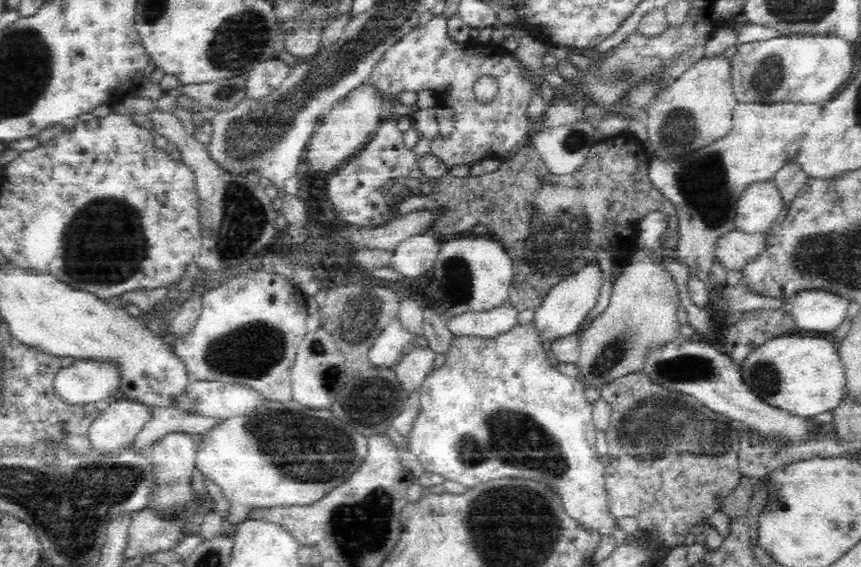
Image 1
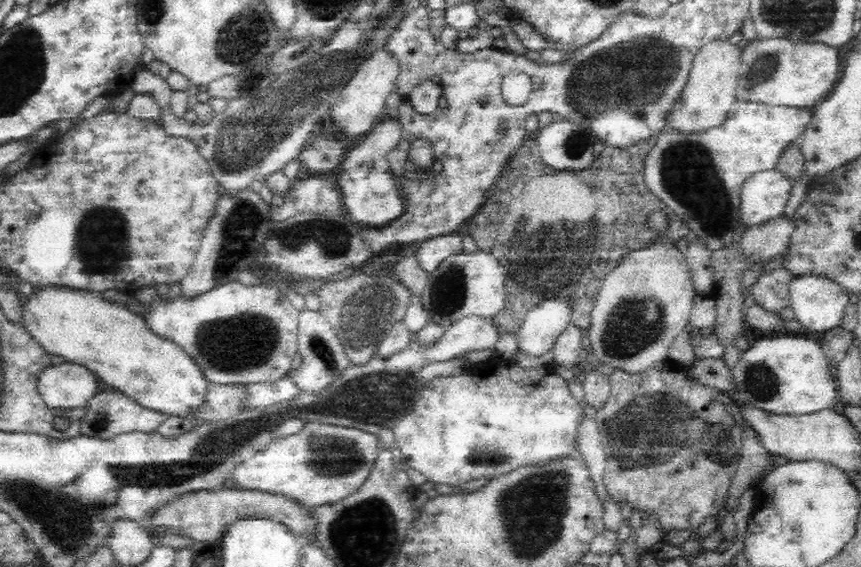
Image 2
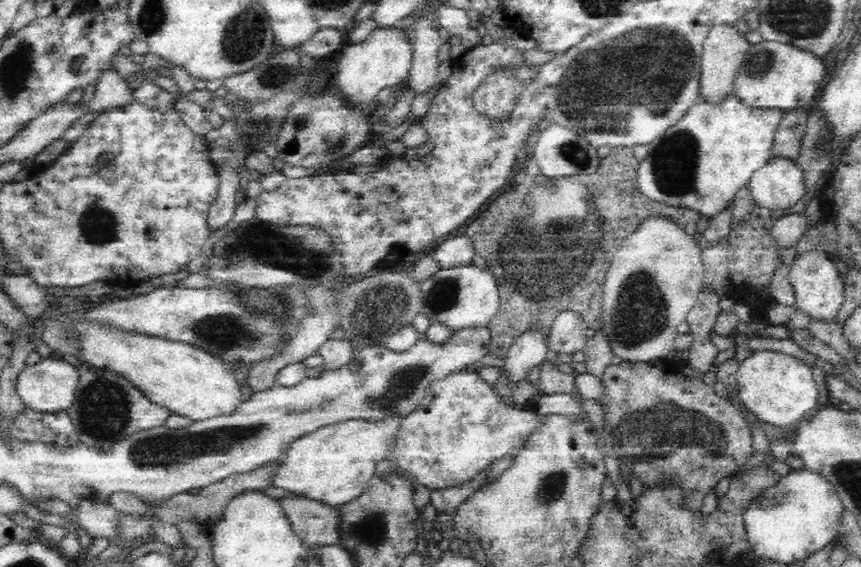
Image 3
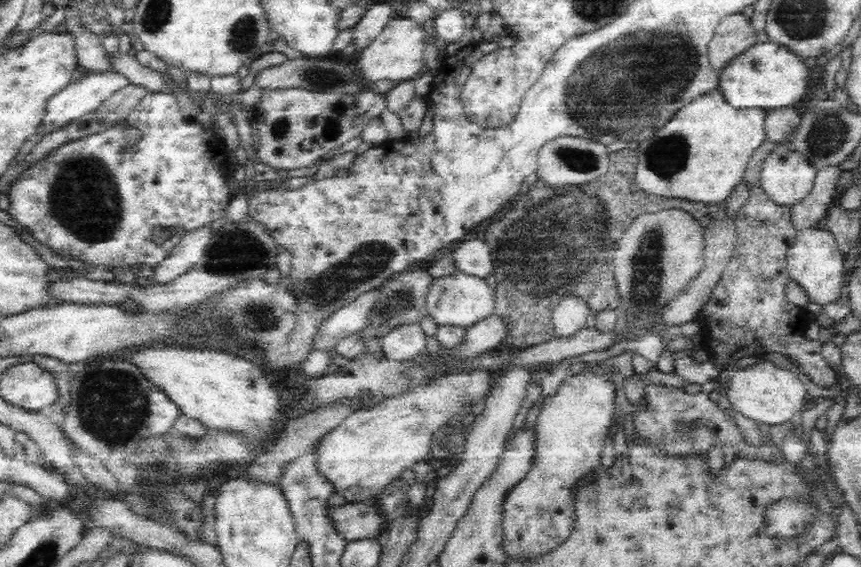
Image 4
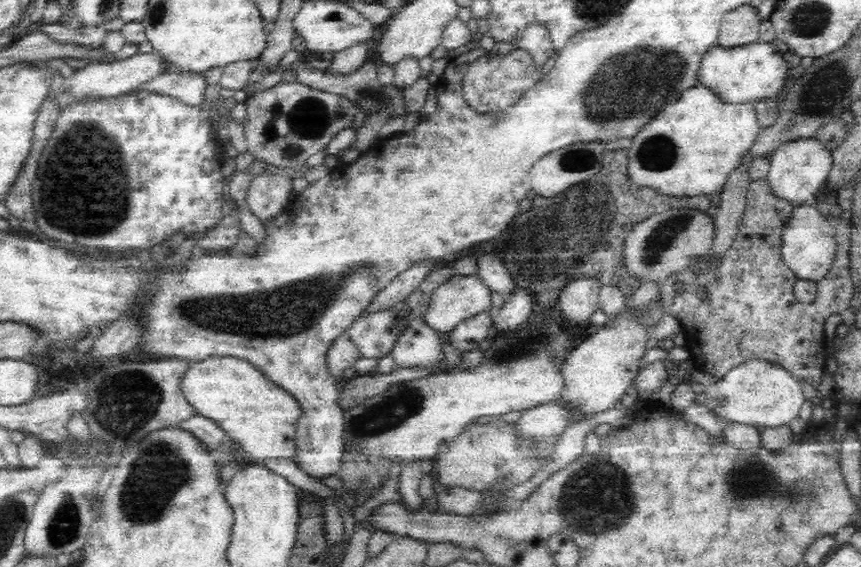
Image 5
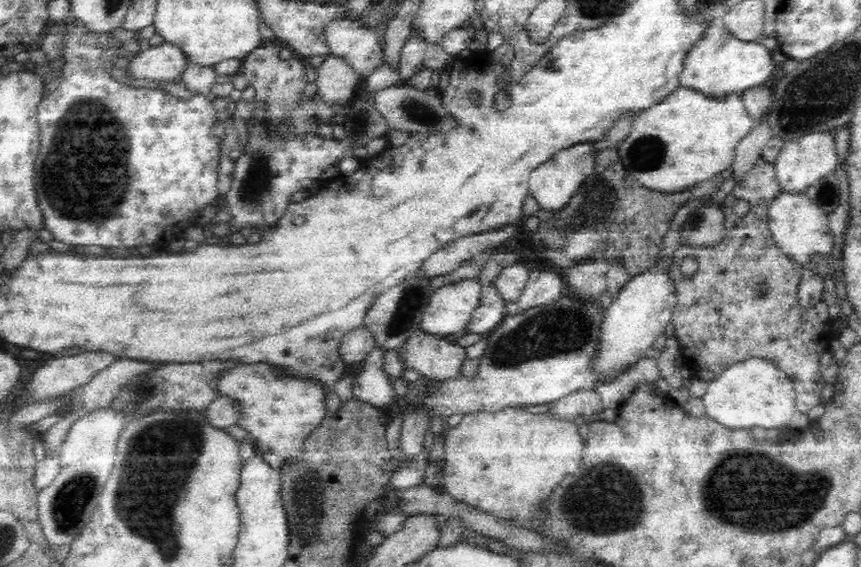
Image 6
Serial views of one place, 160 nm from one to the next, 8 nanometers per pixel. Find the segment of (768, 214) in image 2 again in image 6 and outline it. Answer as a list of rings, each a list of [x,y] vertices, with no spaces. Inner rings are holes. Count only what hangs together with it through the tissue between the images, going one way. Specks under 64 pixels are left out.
[[[813,132],[800,138],[785,141],[780,146],[775,161],[773,162],[775,182],[778,183],[780,193],[788,195],[804,195],[820,178],[829,172],[834,172],[838,164],[838,153],[835,141],[828,133]]]

